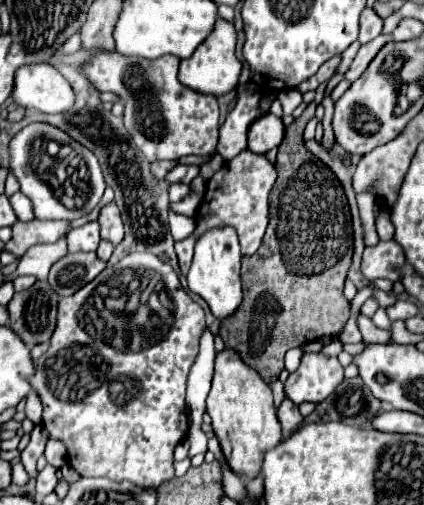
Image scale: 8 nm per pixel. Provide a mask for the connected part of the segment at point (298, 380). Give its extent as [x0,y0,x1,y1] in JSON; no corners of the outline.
[286,353,344,405]

